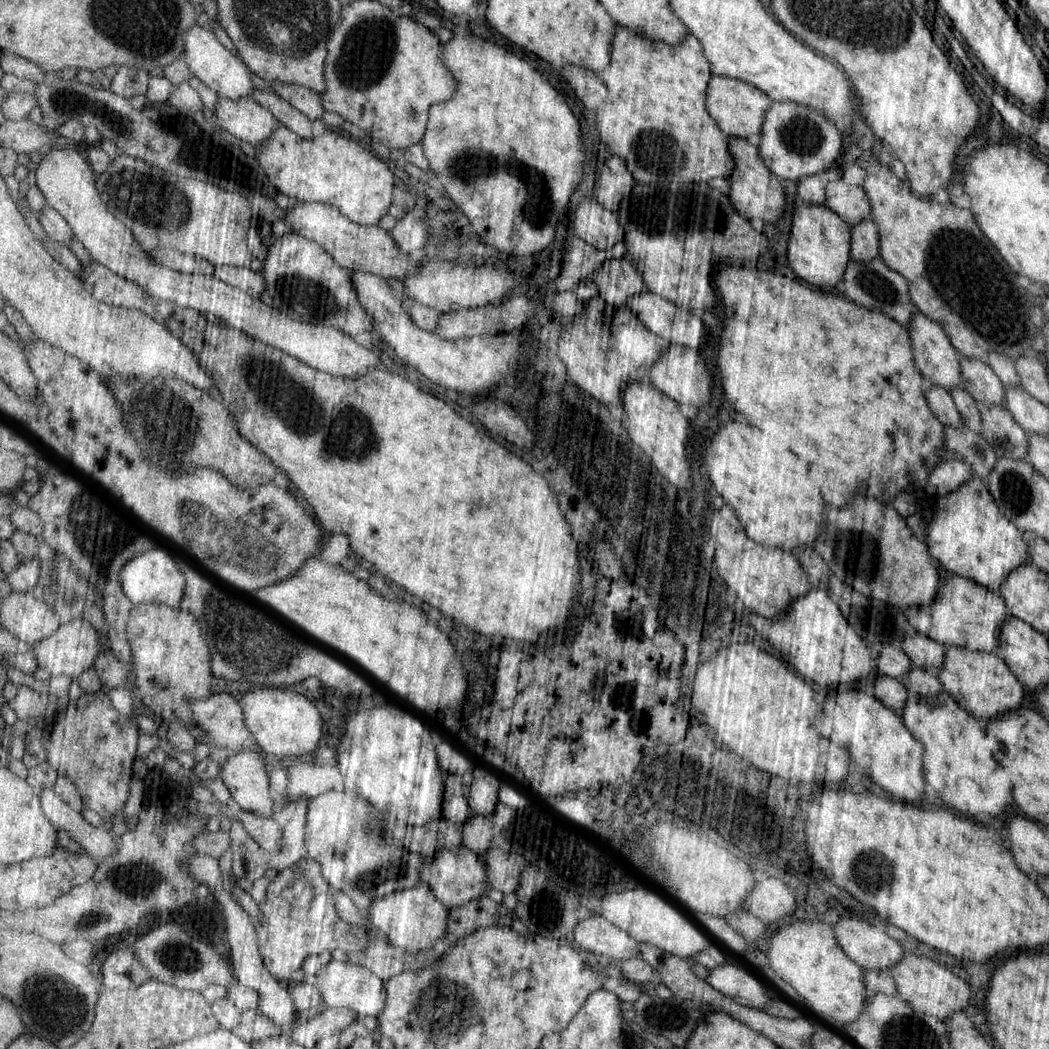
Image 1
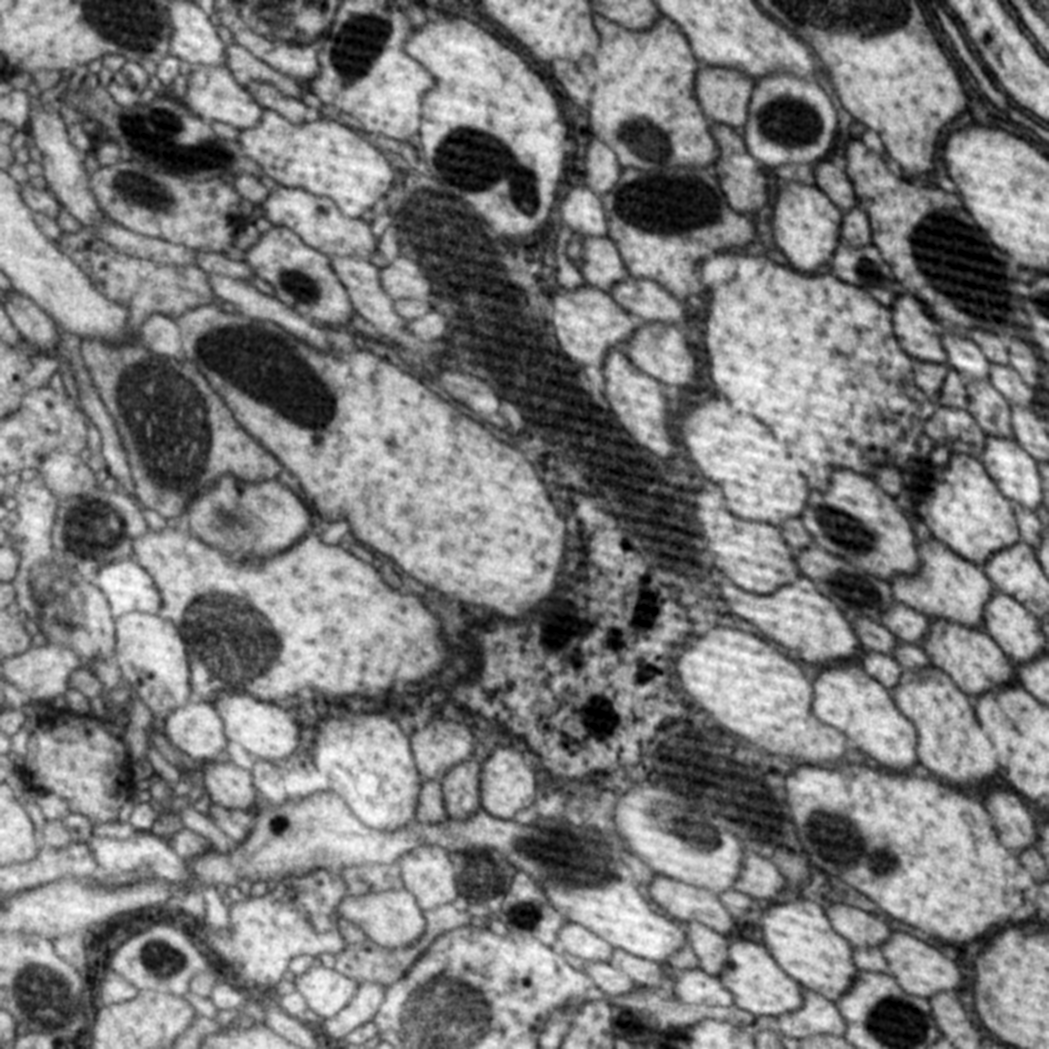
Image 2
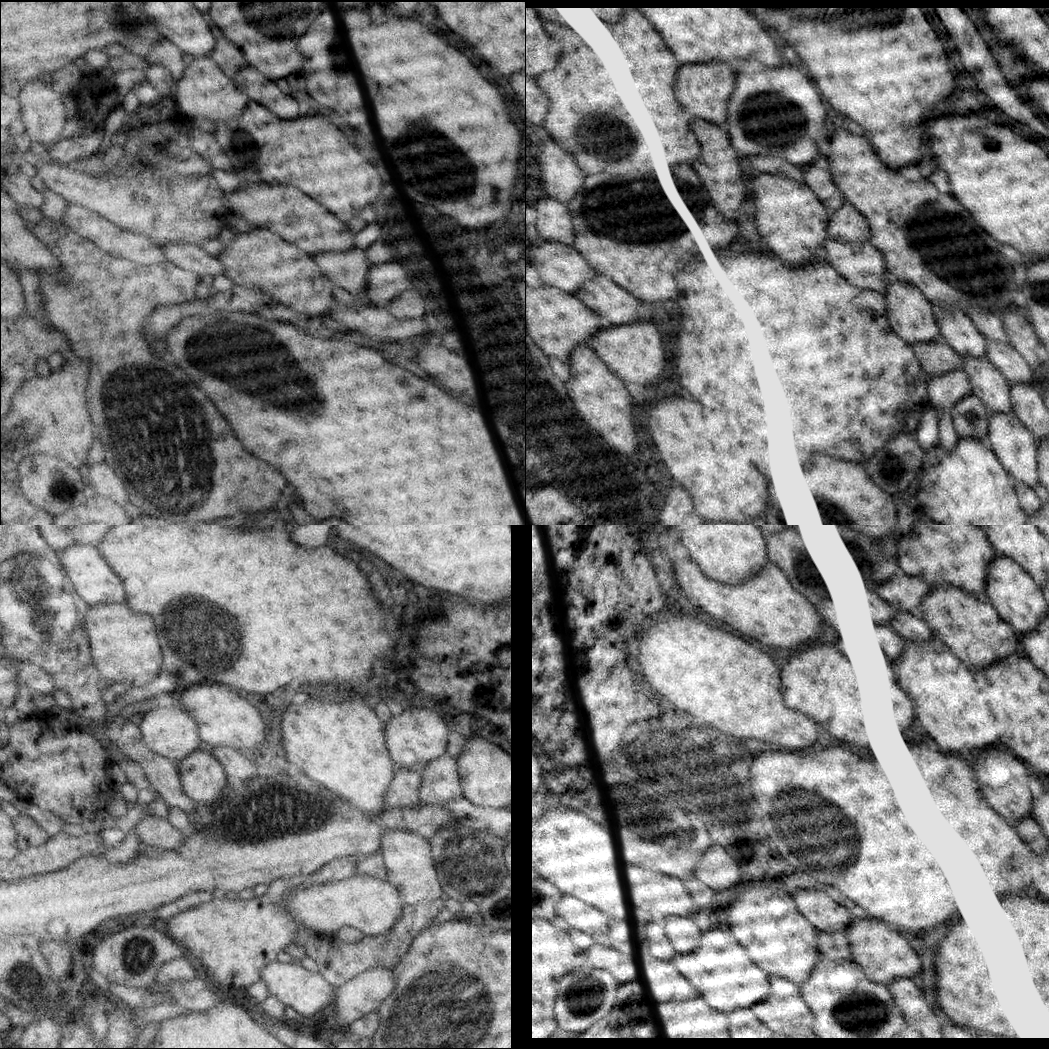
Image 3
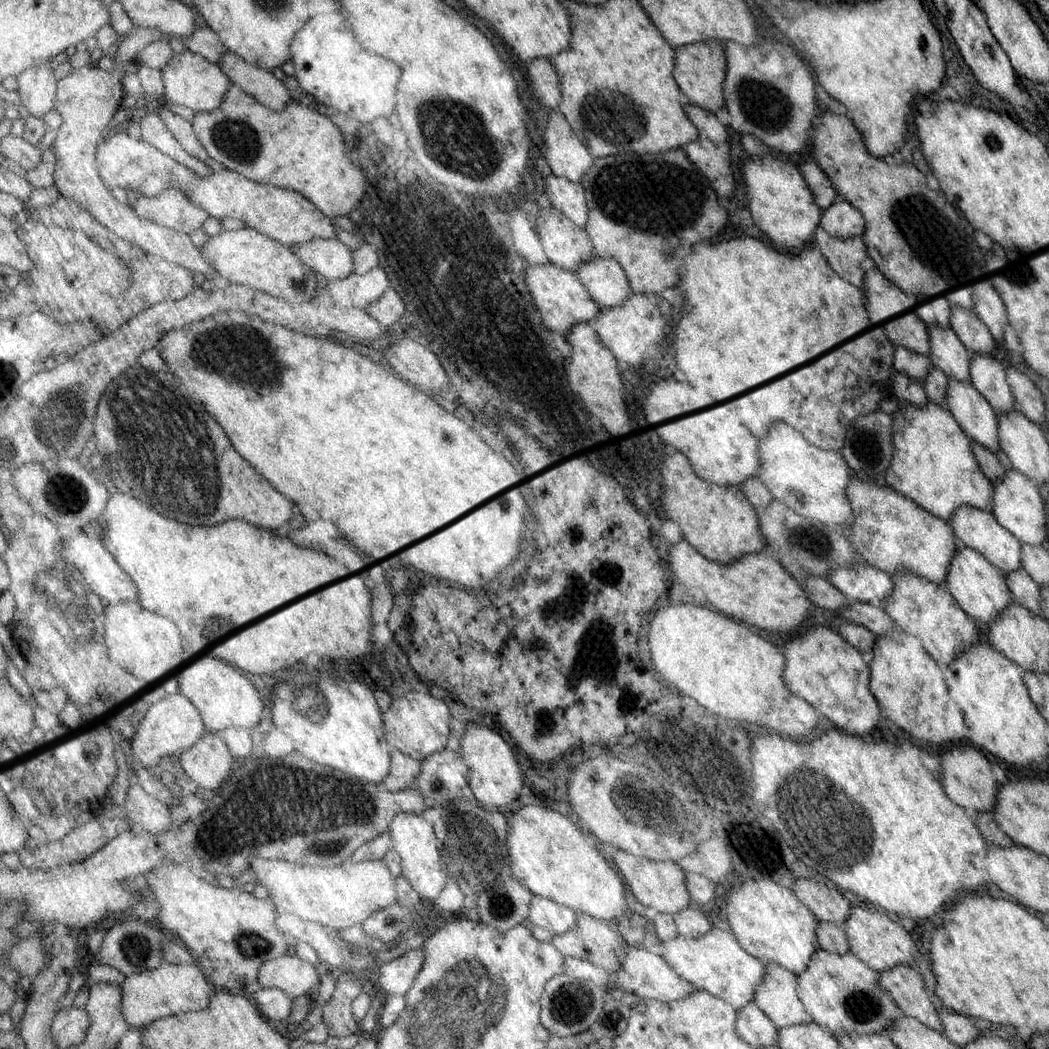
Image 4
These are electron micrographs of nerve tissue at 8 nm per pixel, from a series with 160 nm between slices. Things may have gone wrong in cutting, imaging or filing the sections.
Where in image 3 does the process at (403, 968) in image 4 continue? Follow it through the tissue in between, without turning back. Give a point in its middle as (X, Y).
(365, 994)

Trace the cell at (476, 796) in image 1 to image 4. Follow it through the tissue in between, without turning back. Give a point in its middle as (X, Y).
(443, 777)

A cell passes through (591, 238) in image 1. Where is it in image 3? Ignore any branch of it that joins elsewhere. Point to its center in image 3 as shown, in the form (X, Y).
(554, 218)

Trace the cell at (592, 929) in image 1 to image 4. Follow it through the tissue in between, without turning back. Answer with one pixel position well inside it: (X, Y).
(547, 913)

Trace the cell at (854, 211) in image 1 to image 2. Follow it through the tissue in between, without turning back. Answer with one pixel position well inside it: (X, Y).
(837, 185)

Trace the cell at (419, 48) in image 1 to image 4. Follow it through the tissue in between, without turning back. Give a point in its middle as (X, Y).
(328, 64)

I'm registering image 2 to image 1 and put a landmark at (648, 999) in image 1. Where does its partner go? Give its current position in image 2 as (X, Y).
(639, 1011)

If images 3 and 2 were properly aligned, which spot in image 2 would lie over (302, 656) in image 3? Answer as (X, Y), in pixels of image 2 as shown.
(318, 655)

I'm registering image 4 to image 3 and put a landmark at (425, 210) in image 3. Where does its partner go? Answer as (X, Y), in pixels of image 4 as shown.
(459, 200)

